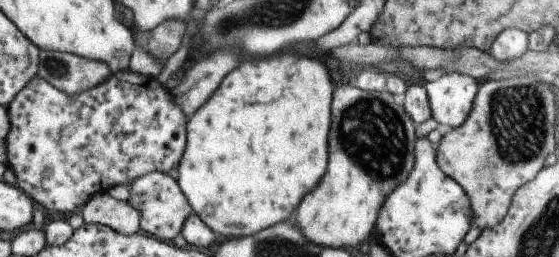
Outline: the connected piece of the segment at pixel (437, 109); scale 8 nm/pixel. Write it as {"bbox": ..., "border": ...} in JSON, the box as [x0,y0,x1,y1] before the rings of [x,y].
{"bbox":[423,71,478,129],"border":[[[454,71],[423,84],[430,118],[451,129],[459,127],[471,111],[478,84],[472,77]]]}

